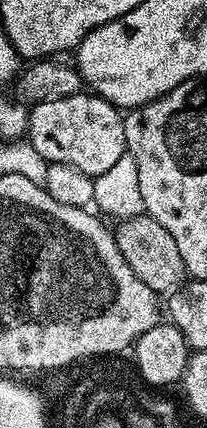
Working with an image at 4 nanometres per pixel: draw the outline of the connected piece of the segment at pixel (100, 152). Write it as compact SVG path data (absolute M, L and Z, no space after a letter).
M83 93L72 97L60 97L52 101L35 103L29 108L30 121L28 124L28 142L40 157L44 157L47 164L63 163L80 169L80 173L88 173L91 177L112 169L122 155L127 154L124 125L126 120L123 112L113 107L107 99L101 99L93 93Z

